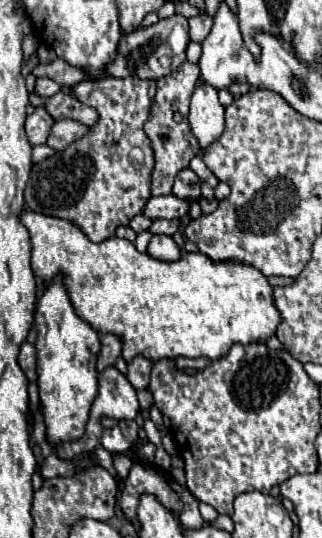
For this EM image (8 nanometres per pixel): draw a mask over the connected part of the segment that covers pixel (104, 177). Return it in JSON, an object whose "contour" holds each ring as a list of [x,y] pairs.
{"contour":[[[104,78],[94,82],[80,82],[72,88],[72,96],[76,96],[82,104],[96,108],[100,120],[90,128],[90,134],[82,140],[68,146],[64,152],[56,152],[40,164],[32,166],[30,180],[26,184],[26,206],[32,212],[64,218],[74,222],[92,242],[102,242],[114,236],[118,226],[128,226],[128,222],[142,214],[144,202],[150,198],[150,174],[154,168],[154,156],[150,148],[150,140],[142,130],[142,124],[148,118],[152,98],[156,92],[156,82],[138,80],[138,78]]]}

